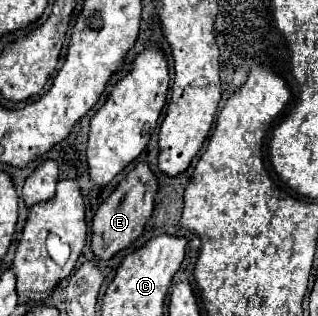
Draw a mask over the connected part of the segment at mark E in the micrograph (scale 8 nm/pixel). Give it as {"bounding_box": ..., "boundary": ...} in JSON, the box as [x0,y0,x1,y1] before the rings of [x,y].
{"bounding_box":[92,161,158,259],"boundary":[[[142,161],[116,185],[116,189],[108,195],[108,199],[102,201],[92,219],[92,251],[100,259],[110,259],[114,253],[126,249],[132,241],[136,241],[142,235],[144,225],[154,209],[156,191],[158,191],[158,177],[152,173],[150,165]]]}

